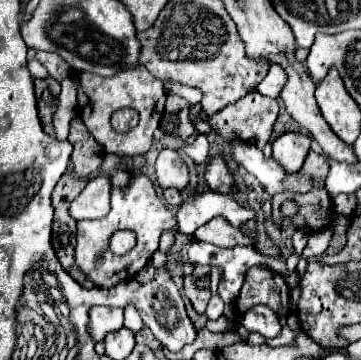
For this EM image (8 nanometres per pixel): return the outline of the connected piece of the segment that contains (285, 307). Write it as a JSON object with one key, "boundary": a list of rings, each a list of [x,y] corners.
{"boundary":[[[251,267],[239,297],[235,299],[235,311],[241,315],[253,305],[267,305],[279,317],[285,317],[289,313],[289,287],[285,277],[265,267]]]}

